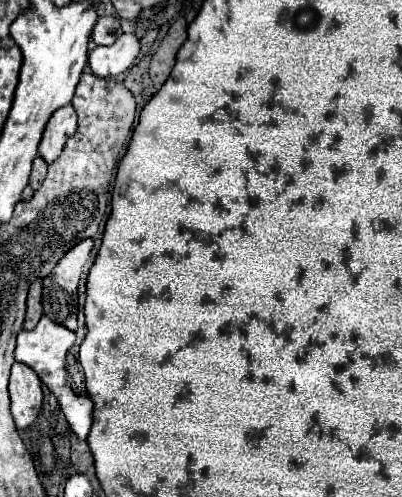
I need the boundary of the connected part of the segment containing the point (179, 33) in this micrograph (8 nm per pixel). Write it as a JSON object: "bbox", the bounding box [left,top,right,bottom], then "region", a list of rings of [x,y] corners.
{"bbox":[150,18,188,84],"region":[[[178,18],[170,26],[166,38],[160,42],[160,46],[150,62],[150,76],[152,76],[154,84],[162,84],[168,80],[168,76],[174,68],[174,62],[176,62],[176,54],[188,36],[186,28],[188,28],[188,22],[184,18]]]}

